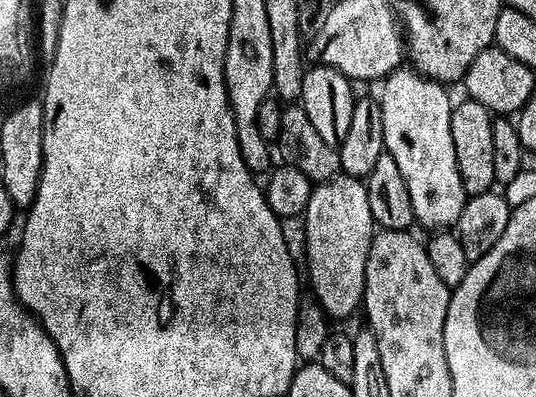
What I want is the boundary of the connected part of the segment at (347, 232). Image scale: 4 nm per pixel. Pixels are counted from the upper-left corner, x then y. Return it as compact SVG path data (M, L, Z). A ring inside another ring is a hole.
M339 174L312 188L310 205L302 216L304 255L308 258L311 294L328 314L329 320L341 321L355 316L364 302L366 257L378 228L370 213L367 186L353 175Z

